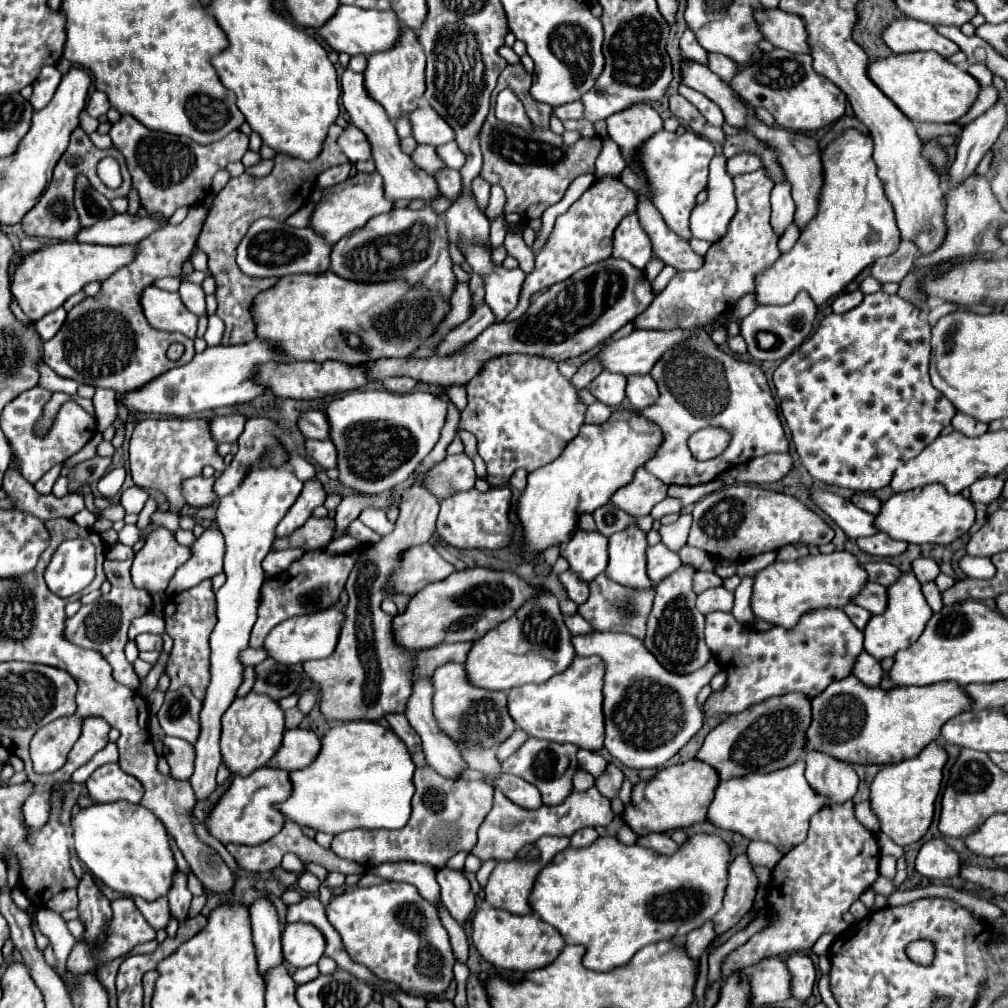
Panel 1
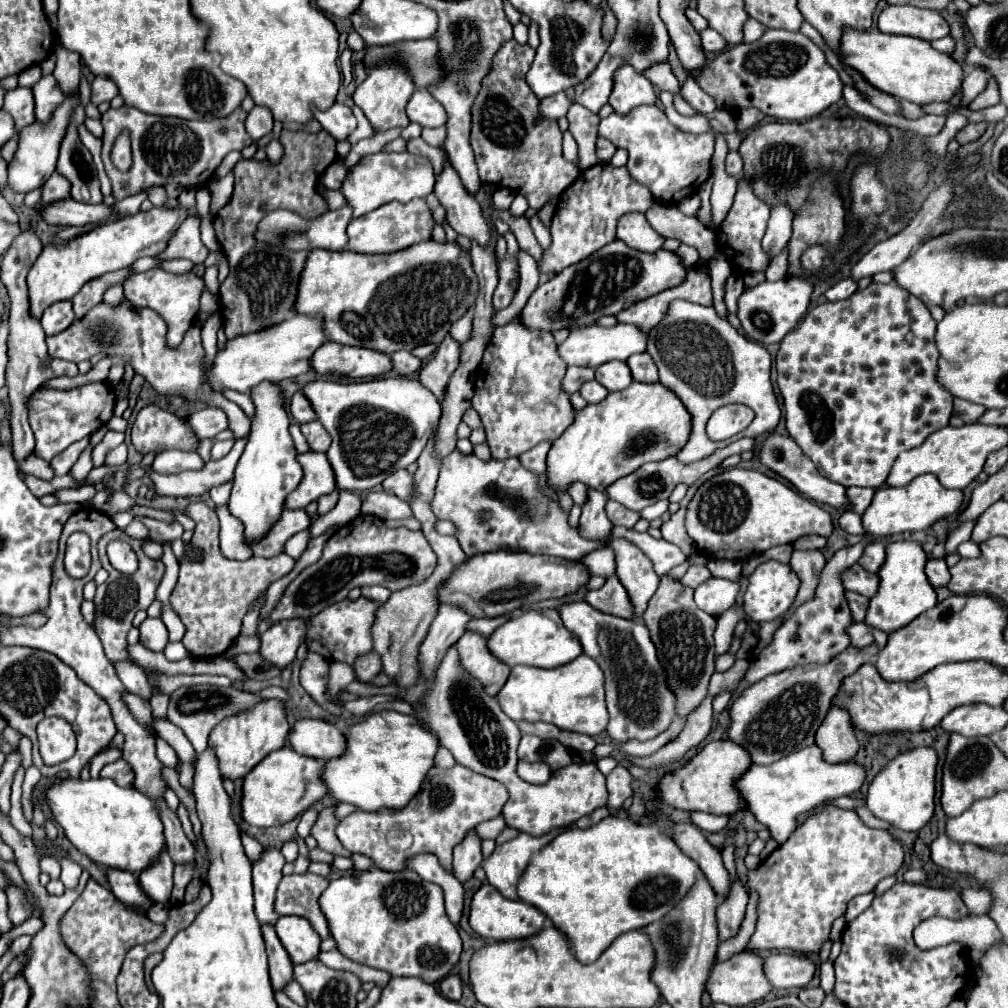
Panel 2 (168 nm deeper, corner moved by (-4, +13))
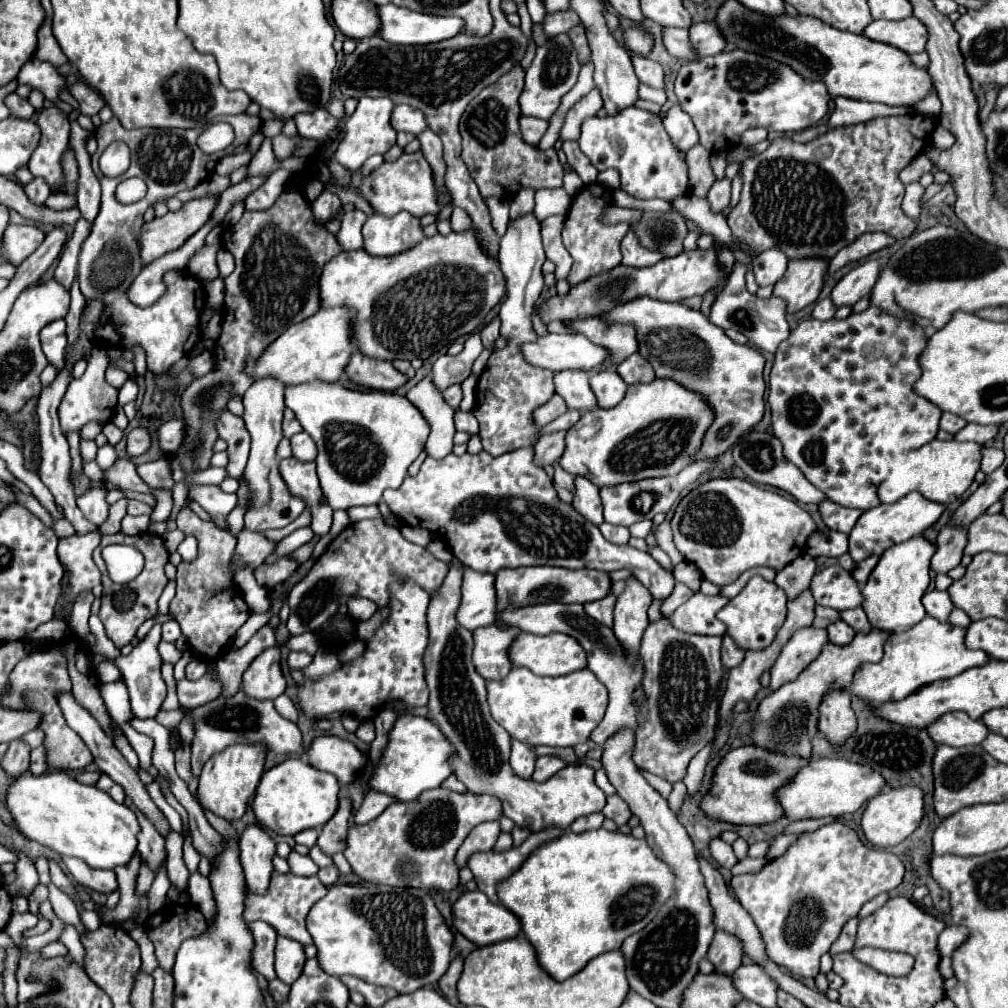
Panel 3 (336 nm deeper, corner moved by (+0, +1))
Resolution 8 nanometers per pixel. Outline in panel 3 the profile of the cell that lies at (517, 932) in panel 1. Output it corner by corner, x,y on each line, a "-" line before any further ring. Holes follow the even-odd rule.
464,892
454,904
454,926
476,946
516,938
522,932
520,920
502,904
492,904
484,892

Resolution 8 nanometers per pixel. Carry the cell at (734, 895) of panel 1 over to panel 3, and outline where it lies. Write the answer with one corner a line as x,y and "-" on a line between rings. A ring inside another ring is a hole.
718,930
712,948
708,950
708,960
716,966
716,972
732,974
742,964
742,942
736,936

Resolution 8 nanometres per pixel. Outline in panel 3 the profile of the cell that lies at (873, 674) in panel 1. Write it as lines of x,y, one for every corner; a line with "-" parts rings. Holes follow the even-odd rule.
838,620
836,624
828,626
828,638
830,638
832,644
846,646
846,644
850,644
854,640
854,636
856,636
856,632
842,620

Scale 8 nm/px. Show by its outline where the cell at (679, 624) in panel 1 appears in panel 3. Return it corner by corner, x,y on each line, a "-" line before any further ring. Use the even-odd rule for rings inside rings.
668,616
650,622
640,644
644,662
644,690
648,700
642,708
640,728
632,760
638,768
648,770
668,782
678,782
686,774
688,762
712,738
716,716
716,690
722,674
720,662
722,636
696,636
678,630

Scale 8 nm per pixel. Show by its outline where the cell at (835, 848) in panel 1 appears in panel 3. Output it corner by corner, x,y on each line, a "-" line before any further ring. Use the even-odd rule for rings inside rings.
828,824
814,832
804,832
780,858
766,862
758,874
734,876
730,886
738,902
752,916
766,944
766,954
778,966
788,968
796,976
816,976
820,972
820,956
826,954
840,934
844,922
860,912
860,908
882,892
894,890
904,876
904,864
900,858
886,850
868,848
858,834
846,824

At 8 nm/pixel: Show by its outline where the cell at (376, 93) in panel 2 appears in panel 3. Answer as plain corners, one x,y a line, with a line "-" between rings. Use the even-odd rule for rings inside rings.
362,96
354,114
346,122
346,136
340,140
338,152
334,154
334,160
340,162
348,170
358,170
372,154
384,154
396,144
396,130
390,124
392,116
392,100
388,98
366,98

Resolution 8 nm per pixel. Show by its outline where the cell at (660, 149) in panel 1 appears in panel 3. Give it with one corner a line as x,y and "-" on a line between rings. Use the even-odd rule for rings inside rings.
636,106
606,118
588,118
582,124
582,134
578,138
580,150
590,158
590,162
602,172
616,168
620,172
622,190
634,198
662,198
666,202
688,194
688,164
686,154
680,152
664,130
662,118
640,110

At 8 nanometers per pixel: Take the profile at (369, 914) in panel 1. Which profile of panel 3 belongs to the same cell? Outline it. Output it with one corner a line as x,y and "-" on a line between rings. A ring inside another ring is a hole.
334,884
328,888
328,894
310,908
306,928
314,938
318,962
326,974
352,974
364,982
394,988
400,994
410,994
418,988
436,984
452,962
452,932
436,908
434,898
418,888

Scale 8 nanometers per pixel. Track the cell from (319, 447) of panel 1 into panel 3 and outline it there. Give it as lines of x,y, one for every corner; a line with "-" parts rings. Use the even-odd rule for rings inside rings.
300,432
300,434
292,436
290,442
292,442
292,456
296,456
302,462
316,460
316,456
318,456
316,444
314,444
314,440
306,432

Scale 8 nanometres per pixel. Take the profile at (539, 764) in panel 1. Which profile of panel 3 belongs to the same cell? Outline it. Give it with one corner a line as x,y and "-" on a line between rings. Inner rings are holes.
512,740
512,756
510,756
510,766
520,778
530,778
532,768
536,762
536,754
530,744

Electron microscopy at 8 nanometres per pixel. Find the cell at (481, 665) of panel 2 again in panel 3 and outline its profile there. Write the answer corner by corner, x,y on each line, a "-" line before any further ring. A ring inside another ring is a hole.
496,626
474,630
472,664
486,682
502,680
512,670
512,664
508,660
508,644
516,634
520,634
518,628
514,628
512,632
504,632

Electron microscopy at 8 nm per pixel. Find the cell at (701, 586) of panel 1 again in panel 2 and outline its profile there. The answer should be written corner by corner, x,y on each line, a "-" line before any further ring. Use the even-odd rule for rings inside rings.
690,566
688,572
682,576
682,584
688,586
688,588
698,588
704,580
710,578
710,572
706,566

